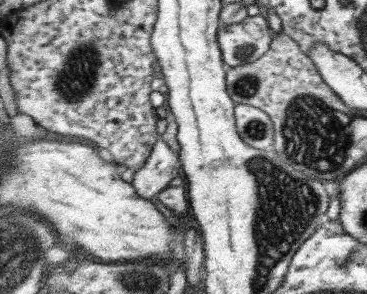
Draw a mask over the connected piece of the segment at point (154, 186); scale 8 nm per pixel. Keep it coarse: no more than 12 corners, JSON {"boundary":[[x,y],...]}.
{"boundary":[[159,139],[133,186],[151,199],[182,176],[180,155]]}

